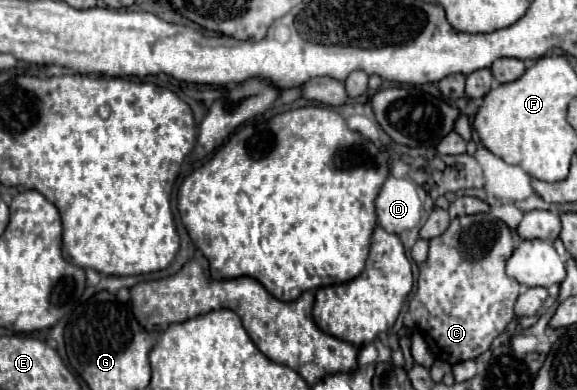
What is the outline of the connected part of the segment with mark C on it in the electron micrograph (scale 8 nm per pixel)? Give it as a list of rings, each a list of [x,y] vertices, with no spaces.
[[[492,212],[474,214],[474,216],[460,216],[452,220],[448,230],[430,240],[430,252],[428,260],[420,264],[418,272],[418,290],[414,300],[410,302],[410,316],[416,322],[420,334],[424,336],[430,352],[448,362],[458,364],[470,358],[478,358],[482,352],[486,352],[496,336],[504,332],[504,328],[516,318],[514,304],[520,294],[520,284],[506,276],[504,266],[506,260],[512,254],[512,232],[508,226],[496,218]]]

